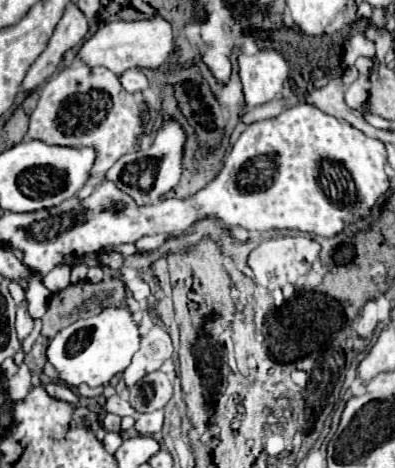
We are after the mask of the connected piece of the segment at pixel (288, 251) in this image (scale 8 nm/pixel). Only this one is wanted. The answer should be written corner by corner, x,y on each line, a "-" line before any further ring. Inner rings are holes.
286,235
286,237
274,237
268,241
262,241
252,253
248,255
248,267
252,271
252,277
258,287
264,287
272,291
274,287
286,285
286,283
296,283
300,277
304,277
310,267
316,263
320,253
320,245
308,237
308,235

